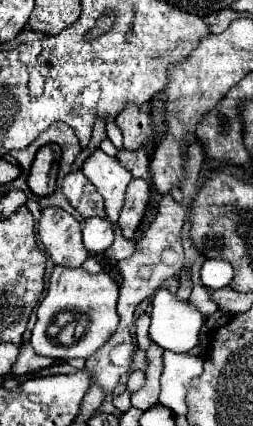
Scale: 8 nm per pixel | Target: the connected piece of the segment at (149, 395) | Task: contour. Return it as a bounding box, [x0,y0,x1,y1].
[131,344,163,410]

